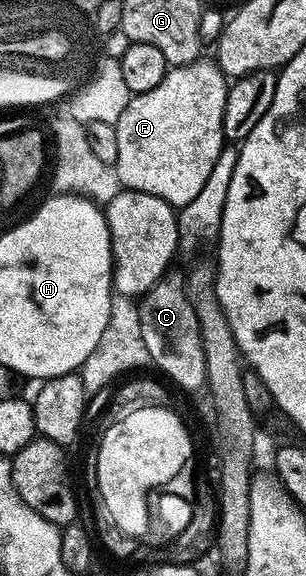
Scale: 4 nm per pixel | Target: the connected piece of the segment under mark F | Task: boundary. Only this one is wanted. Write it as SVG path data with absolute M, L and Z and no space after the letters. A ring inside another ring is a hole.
M197 61L173 67L154 89L132 95L115 128L118 161L115 173L121 188L150 193L181 209L202 190L223 150L224 114L229 80L215 62Z

